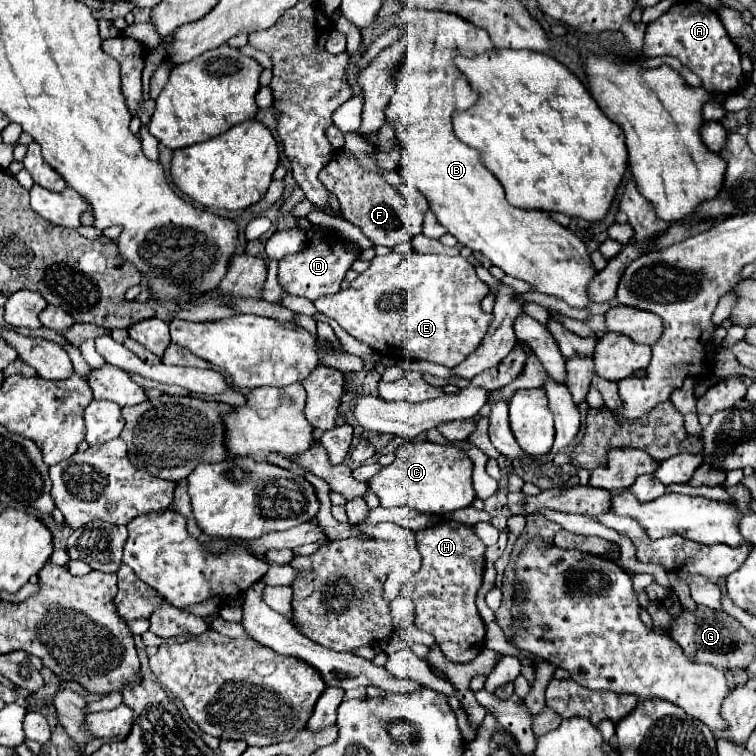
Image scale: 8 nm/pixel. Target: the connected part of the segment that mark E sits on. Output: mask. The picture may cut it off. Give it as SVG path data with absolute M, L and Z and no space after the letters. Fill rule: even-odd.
M392 251L384 257L376 255L370 261L370 267L360 273L348 289L320 297L318 301L314 301L314 305L326 317L338 321L346 333L370 345L382 355L390 353L390 349L396 347L402 351L408 349L414 359L456 367L478 349L492 325L494 317L490 313L484 313L480 307L480 301L486 297L488 291L488 285L478 279L474 267L462 255L422 255L416 251L410 255L398 255Z

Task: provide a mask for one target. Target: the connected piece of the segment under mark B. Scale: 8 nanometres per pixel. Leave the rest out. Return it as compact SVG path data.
M402 9L396 15L390 15L386 21L394 23L394 27L406 27L404 35L412 39L410 51L406 55L404 67L396 81L396 93L388 101L386 115L388 121L396 129L396 137L402 145L402 161L400 161L400 175L406 183L412 183L430 203L430 211L436 215L440 225L452 233L462 247L470 247L472 251L480 251L492 265L500 267L506 275L522 279L532 285L532 291L556 297L566 301L570 307L586 309L590 305L588 283L598 273L590 259L590 253L580 237L576 237L570 229L556 223L550 213L540 209L520 209L506 201L504 187L500 181L484 167L480 161L480 151L470 149L464 145L452 129L452 115L454 111L464 111L476 101L476 93L468 87L466 77L454 67L454 57L474 57L492 49L492 41L484 29L464 21L458 15L442 13L442 11L426 11L426 9Z

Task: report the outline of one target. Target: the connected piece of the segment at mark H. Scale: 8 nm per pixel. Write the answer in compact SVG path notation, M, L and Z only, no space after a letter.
M444 521L430 529L416 533L418 551L422 555L422 567L400 589L402 597L410 597L416 615L414 625L436 639L436 645L444 657L452 663L468 663L484 649L484 621L474 605L476 591L484 573L484 543L468 539L474 535L470 525L456 521Z

